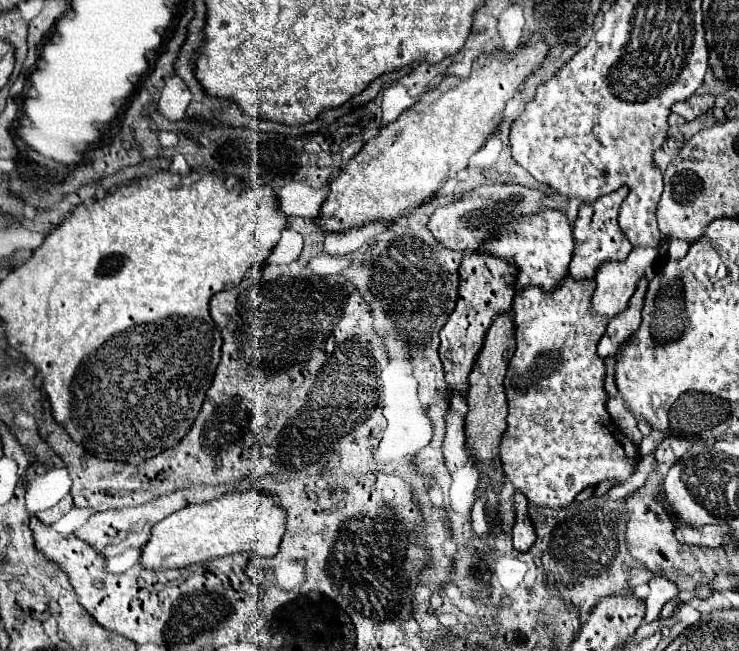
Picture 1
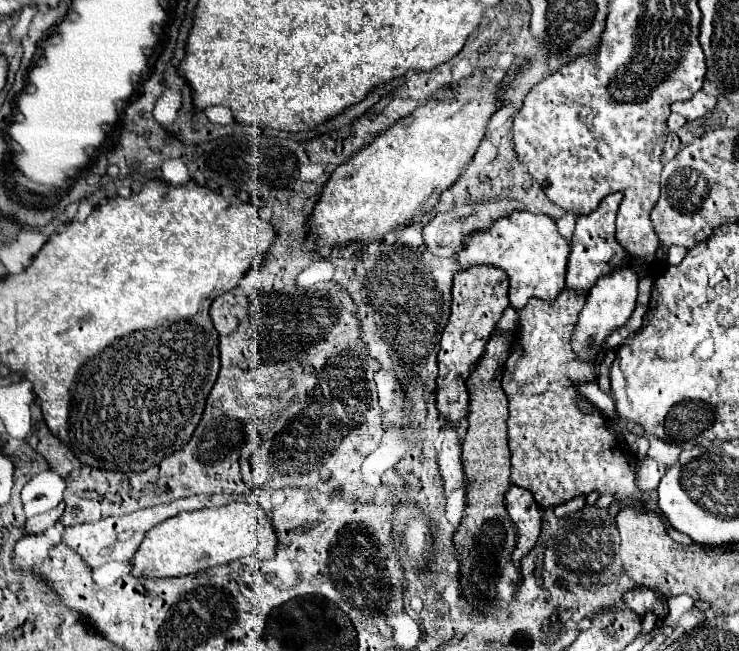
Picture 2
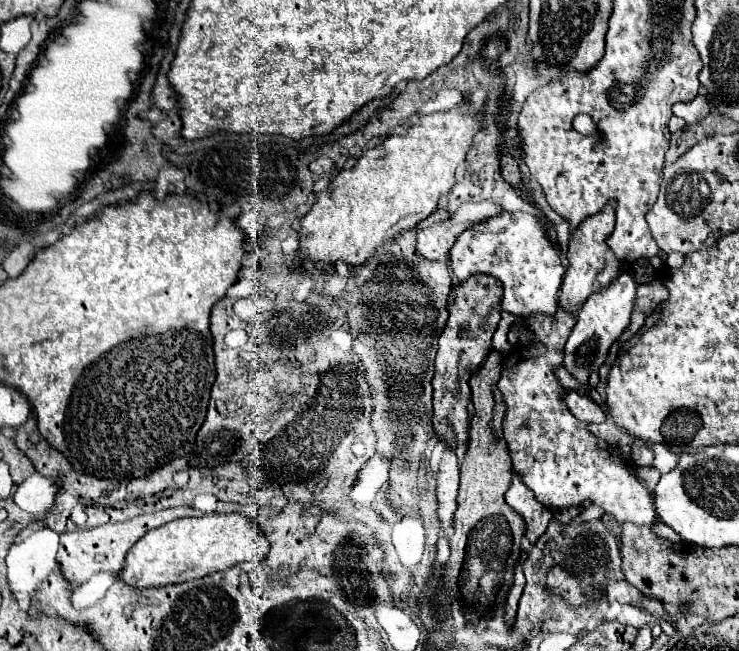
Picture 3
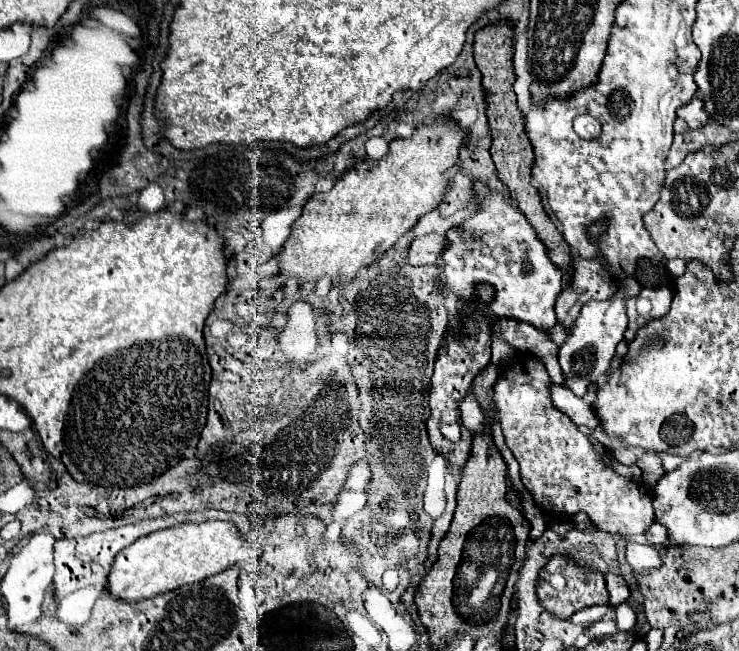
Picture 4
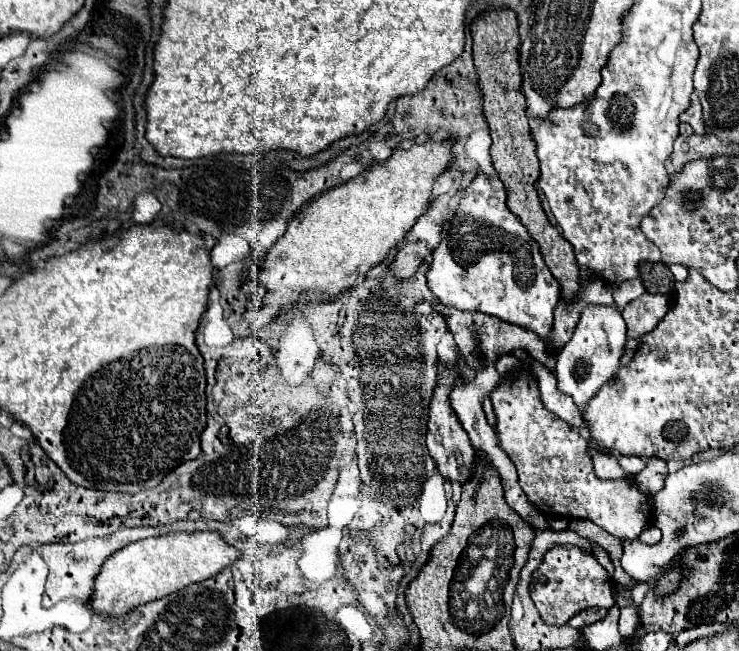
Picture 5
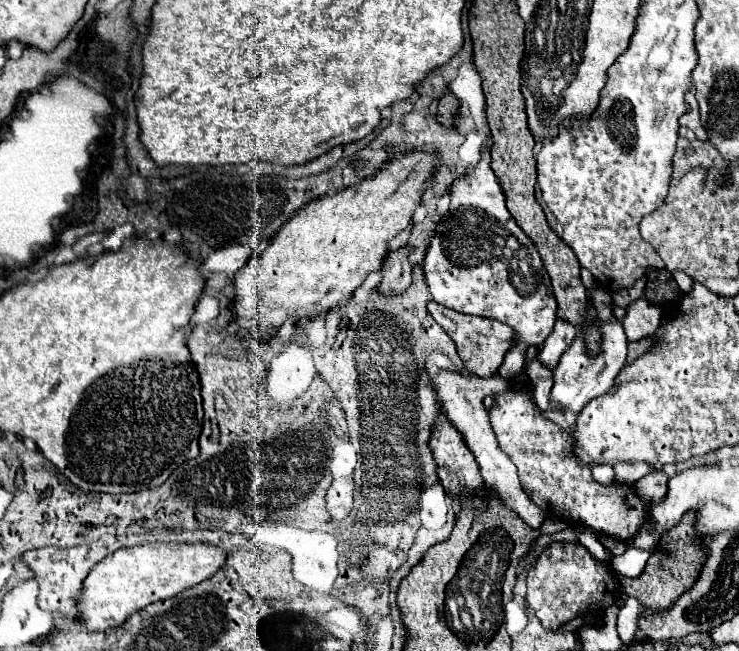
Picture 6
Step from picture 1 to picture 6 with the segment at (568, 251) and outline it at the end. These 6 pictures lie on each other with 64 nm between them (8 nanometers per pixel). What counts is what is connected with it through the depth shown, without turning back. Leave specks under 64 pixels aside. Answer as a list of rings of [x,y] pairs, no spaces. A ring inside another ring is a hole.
[[[488,136],[486,150],[480,158],[480,162],[472,168],[470,174],[464,174],[456,178],[448,186],[450,194],[450,208],[448,212],[440,218],[434,238],[428,246],[426,260],[424,260],[424,276],[426,284],[430,288],[432,300],[438,304],[444,304],[456,312],[462,314],[472,314],[472,316],[482,316],[482,318],[494,318],[510,328],[514,328],[514,346],[506,352],[504,364],[500,368],[500,374],[504,378],[512,378],[522,372],[524,360],[526,360],[526,350],[534,344],[544,344],[544,340],[550,336],[554,330],[556,322],[556,306],[554,306],[554,294],[550,286],[548,272],[540,260],[540,254],[534,246],[534,242],[524,234],[524,230],[516,224],[512,214],[506,208],[502,188],[490,168],[490,146],[492,138]]]

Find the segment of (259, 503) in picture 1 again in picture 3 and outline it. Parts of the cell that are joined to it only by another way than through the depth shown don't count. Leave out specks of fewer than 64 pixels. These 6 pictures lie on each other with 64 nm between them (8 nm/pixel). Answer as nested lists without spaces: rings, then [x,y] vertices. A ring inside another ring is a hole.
[[[208,514],[200,518],[180,518],[168,522],[160,528],[154,528],[130,548],[126,554],[124,566],[118,578],[134,586],[134,590],[142,588],[160,588],[170,584],[182,584],[190,580],[200,580],[208,574],[228,570],[234,564],[254,560],[262,562],[268,556],[268,542],[262,534],[260,526],[254,526],[248,518],[240,514]]]

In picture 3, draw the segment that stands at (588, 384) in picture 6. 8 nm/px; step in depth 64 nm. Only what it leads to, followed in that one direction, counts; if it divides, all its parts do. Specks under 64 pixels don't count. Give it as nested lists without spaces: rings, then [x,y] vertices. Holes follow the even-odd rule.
[[[620,274],[610,288],[604,288],[602,292],[592,294],[586,304],[578,312],[578,320],[572,328],[572,334],[564,346],[564,368],[580,382],[588,384],[588,378],[592,372],[598,372],[600,366],[606,362],[608,352],[612,344],[620,338],[620,334],[630,324],[630,314],[634,308],[634,296],[636,296],[636,282],[630,274]]]

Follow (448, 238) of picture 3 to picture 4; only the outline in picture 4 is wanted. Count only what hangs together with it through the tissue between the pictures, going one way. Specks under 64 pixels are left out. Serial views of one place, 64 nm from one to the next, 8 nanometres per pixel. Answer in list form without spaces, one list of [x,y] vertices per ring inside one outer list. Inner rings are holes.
[[[428,234],[422,238],[416,238],[410,248],[406,250],[406,264],[414,266],[424,266],[424,264],[436,264],[438,256],[444,248],[444,236]]]

